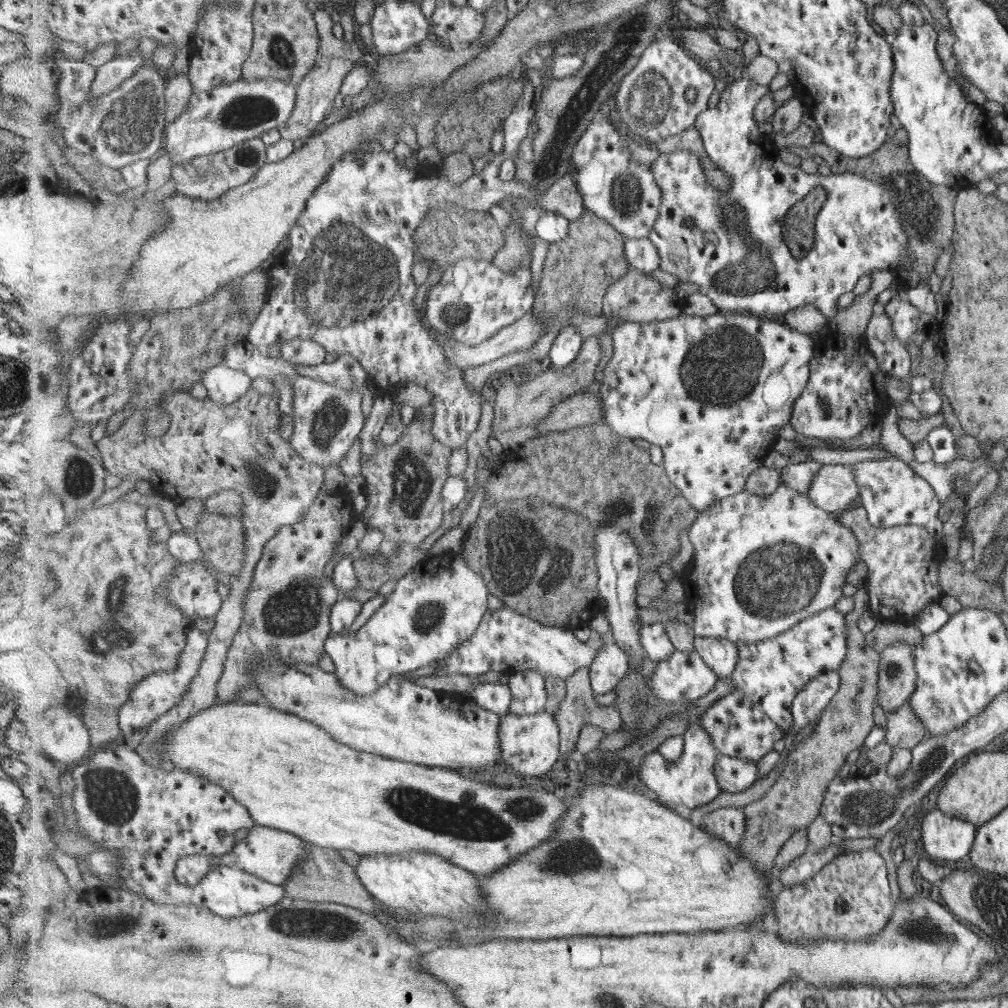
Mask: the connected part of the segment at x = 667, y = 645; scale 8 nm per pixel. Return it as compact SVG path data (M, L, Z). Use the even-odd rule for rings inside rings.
M664 622L643 625L641 630L641 645L645 648L648 657L656 662L664 662L676 653L676 648L666 630Z

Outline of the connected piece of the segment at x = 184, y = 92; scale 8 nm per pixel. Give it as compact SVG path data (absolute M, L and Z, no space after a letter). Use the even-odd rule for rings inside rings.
M174 74L165 89L165 123L173 123L188 108L192 84L189 74Z

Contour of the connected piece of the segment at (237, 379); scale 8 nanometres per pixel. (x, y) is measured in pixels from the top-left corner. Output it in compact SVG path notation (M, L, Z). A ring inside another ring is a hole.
M223 364L209 368L203 374L202 383L208 396L223 406L239 401L254 388L251 378L245 371L229 368Z

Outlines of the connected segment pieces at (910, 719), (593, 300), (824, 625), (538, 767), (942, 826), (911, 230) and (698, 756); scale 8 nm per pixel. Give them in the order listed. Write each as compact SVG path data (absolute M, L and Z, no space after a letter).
M906 701L892 713L885 714L887 722L885 722L886 733L883 741L890 748L897 746L897 748L911 750L927 733L912 711L909 702Z
M586 209L583 217L570 221L569 235L565 241L552 244L549 259L545 259L542 268L542 278L539 281L539 295L535 304L535 317L539 315L545 321L551 323L561 322L563 327L575 311L585 311L591 315L603 313L603 299L607 295L607 289L617 283L619 277L625 278L630 272L630 262L627 260L625 244L626 238L605 219L595 212Z
M833 607L805 619L787 633L761 642L743 642L738 650L740 661L731 676L732 682L735 683L737 690L744 692L759 704L784 732L791 730L794 722L791 711L795 697L819 674L827 670L838 671L844 665L849 653L848 633L847 615Z
M507 714L500 727L501 755L503 762L521 776L544 775L557 764L560 756L560 726L551 714Z
M933 808L920 822L923 850L931 860L961 860L972 848L975 826Z
M899 128L891 138L884 141L881 152L857 159L855 164L858 164L857 170L861 168L862 177L881 184L889 191L891 203L895 206L895 213L897 213L897 221L901 223L907 239L931 242L938 247L941 253L949 243L954 228L952 208L956 190L927 183L917 175L908 160L906 135L903 128Z
M701 723L692 724L684 732L684 736L685 748L679 762L671 762L659 752L651 752L645 755L645 759L638 766L638 777L641 782L665 802L665 807L667 807L666 802L674 804L671 810L675 810L677 805L692 810L701 804L709 804L723 791L716 776L716 764L721 754L720 750L713 745L709 732Z

